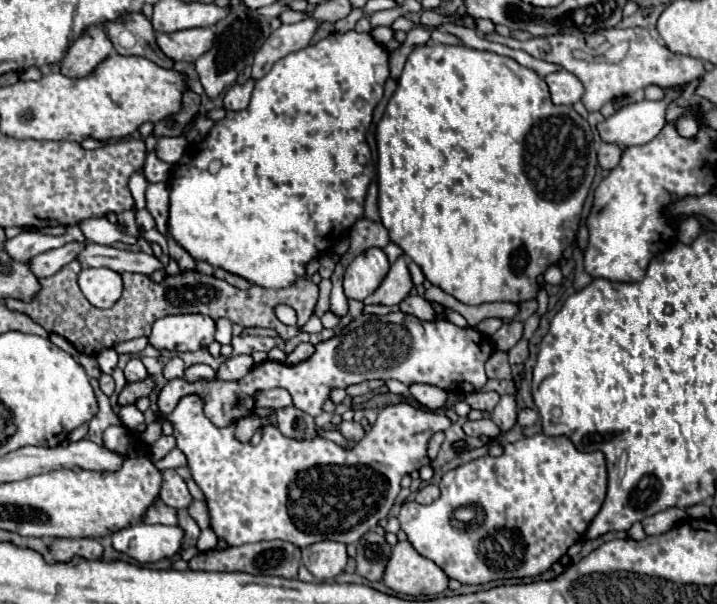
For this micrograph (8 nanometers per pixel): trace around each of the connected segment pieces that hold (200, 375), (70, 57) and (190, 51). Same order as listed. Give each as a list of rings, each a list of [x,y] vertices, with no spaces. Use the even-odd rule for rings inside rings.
[[[192,365],[184,371],[184,379],[186,381],[198,381],[198,379],[214,379],[216,377],[216,371],[208,365]]]
[[[90,25],[70,45],[64,59],[58,63],[60,73],[66,77],[84,77],[110,53],[112,53],[112,43],[106,31],[100,25]]]
[[[182,29],[174,33],[156,33],[162,53],[174,61],[196,61],[214,43],[212,29]]]

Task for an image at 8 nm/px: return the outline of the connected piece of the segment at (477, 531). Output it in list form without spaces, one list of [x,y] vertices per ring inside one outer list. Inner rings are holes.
[[[540,433],[506,445],[500,457],[480,457],[448,471],[440,481],[440,491],[440,499],[430,505],[406,501],[400,509],[400,527],[414,549],[432,559],[450,579],[458,579],[462,585],[478,585],[494,579],[522,579],[548,571],[550,565],[584,535],[606,497],[606,461],[600,451],[588,455],[578,453],[568,437],[548,437]],[[498,535],[506,535],[504,539],[496,539],[498,547],[480,549],[482,543],[486,543],[482,539],[490,537],[494,541]]]

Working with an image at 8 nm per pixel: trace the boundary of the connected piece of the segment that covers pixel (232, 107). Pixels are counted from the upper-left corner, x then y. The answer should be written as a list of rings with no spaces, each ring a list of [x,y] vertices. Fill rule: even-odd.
[[[250,79],[244,85],[232,85],[228,93],[224,95],[224,109],[226,111],[242,111],[250,103],[250,93],[252,93],[254,81]]]

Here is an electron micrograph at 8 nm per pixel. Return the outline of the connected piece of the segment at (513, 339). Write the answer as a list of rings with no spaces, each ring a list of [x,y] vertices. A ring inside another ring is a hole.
[[[520,321],[504,323],[502,329],[492,335],[492,343],[498,351],[510,351],[522,339],[522,331],[524,331],[524,325]]]

